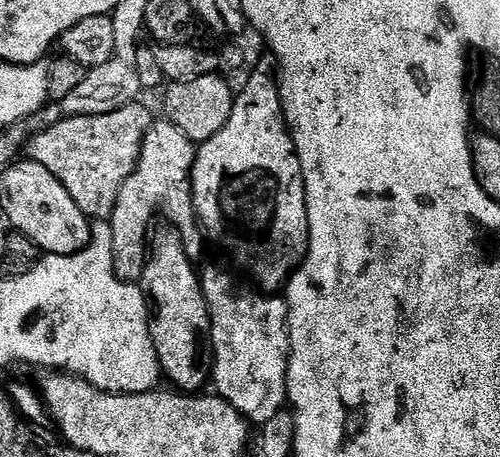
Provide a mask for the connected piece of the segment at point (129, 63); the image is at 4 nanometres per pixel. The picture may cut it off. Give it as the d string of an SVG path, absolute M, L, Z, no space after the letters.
M118 36L114 41L114 57L104 62L104 66L89 69L84 82L80 82L80 86L76 86L76 90L72 90L68 98L47 103L46 107L38 113L37 123L40 122L39 125L45 126L60 122L64 116L112 114L112 110L120 110L124 106L135 103L139 99L138 92L143 91L136 62L137 50L138 48L130 48L130 36Z

